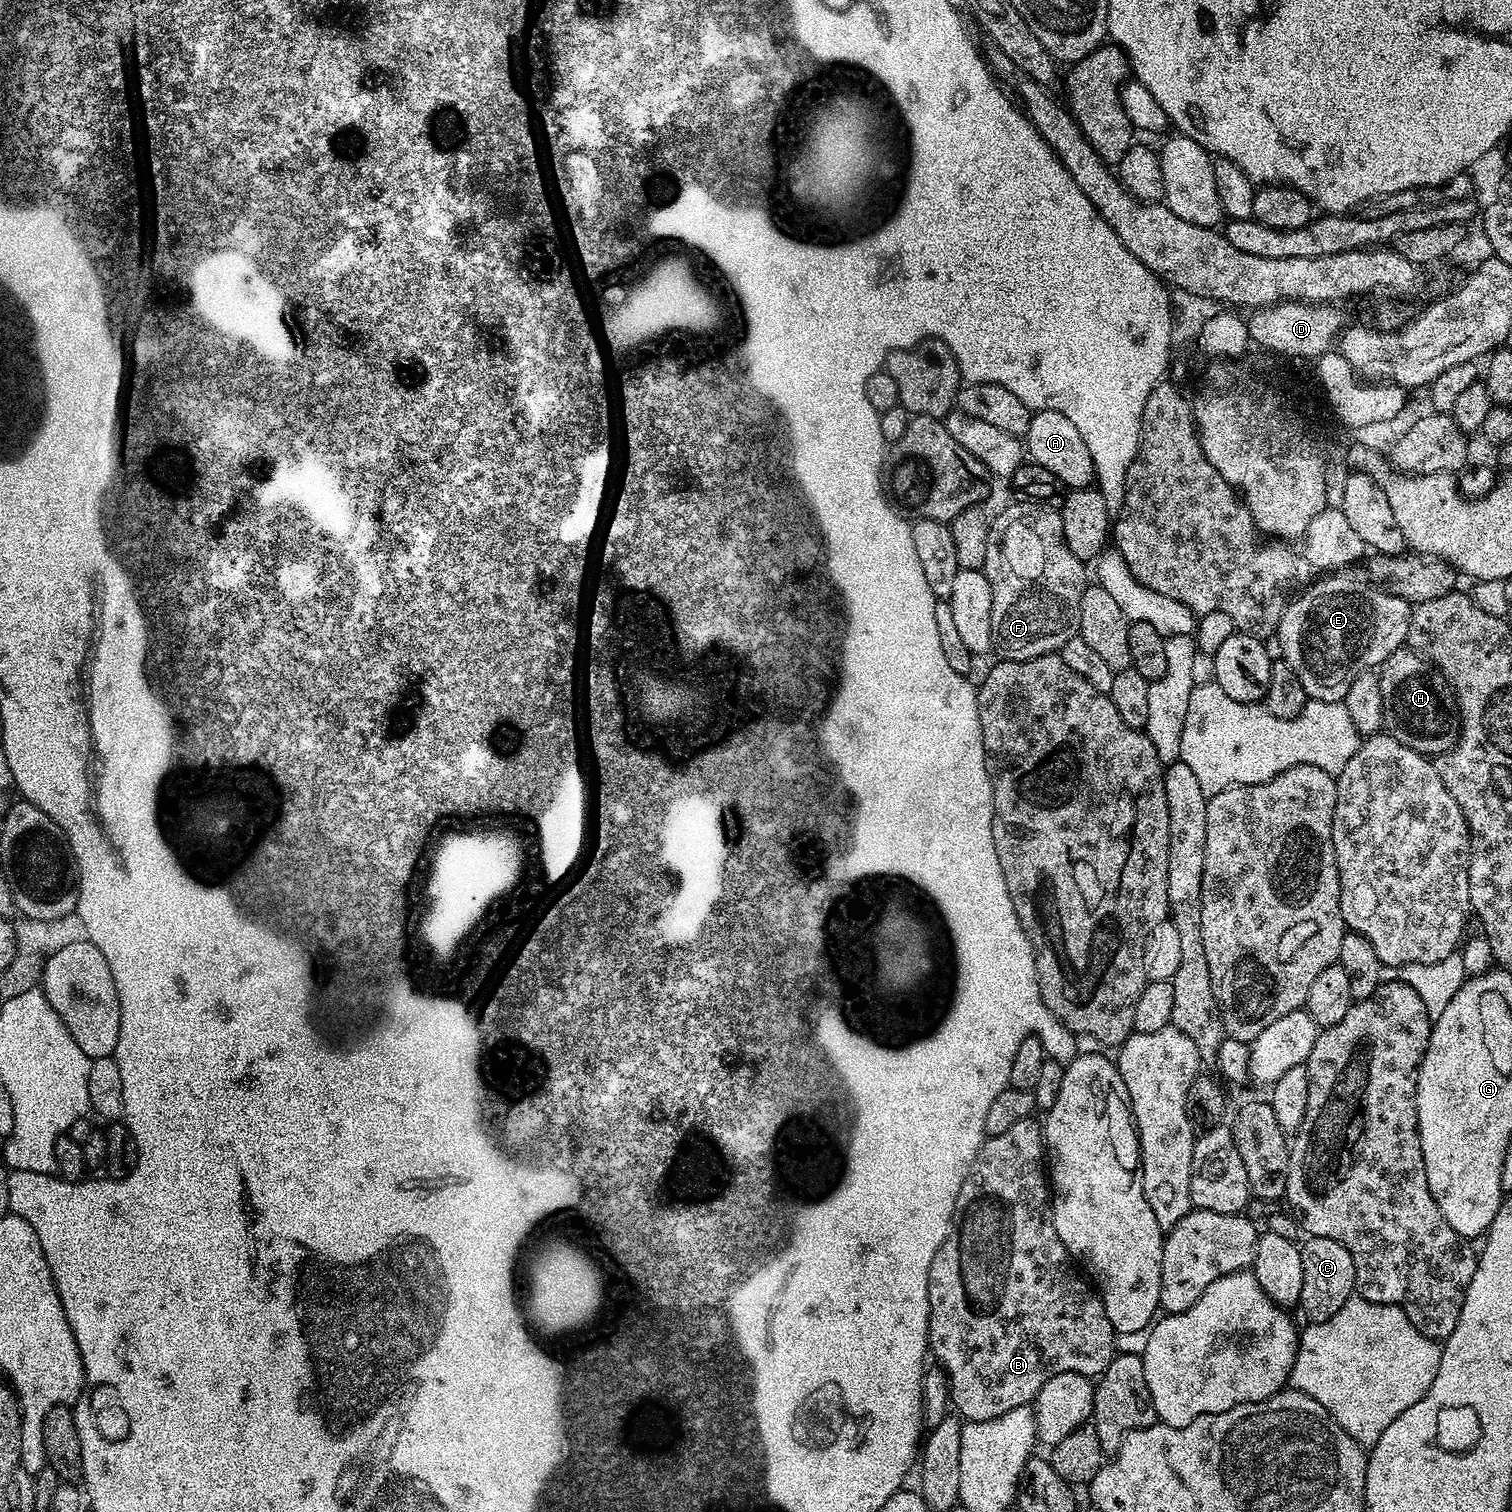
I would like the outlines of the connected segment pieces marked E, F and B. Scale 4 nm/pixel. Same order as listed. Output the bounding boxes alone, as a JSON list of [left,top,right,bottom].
[[1274,570,1413,704],[982,502,1086,660],[928,1118,1118,1424]]

